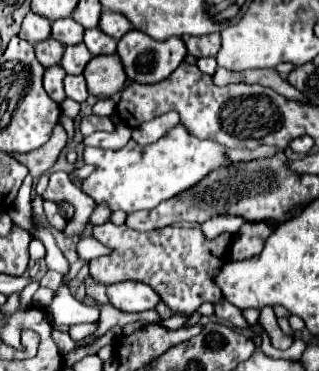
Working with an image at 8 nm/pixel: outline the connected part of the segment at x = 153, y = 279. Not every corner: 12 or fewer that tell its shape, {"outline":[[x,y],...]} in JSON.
{"outline":[[110,221],[90,261],[102,285],[140,281],[172,311],[220,301],[230,233],[148,233]]}

